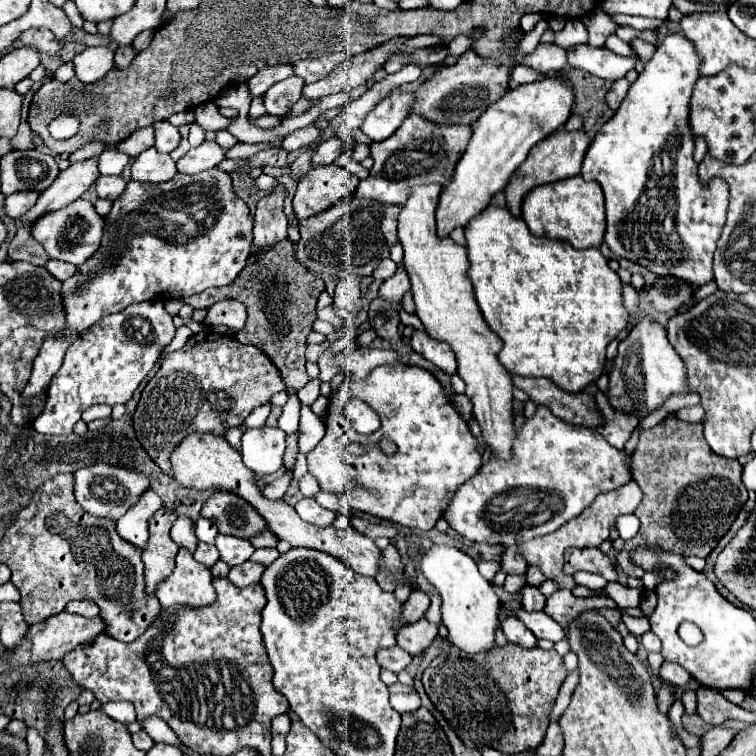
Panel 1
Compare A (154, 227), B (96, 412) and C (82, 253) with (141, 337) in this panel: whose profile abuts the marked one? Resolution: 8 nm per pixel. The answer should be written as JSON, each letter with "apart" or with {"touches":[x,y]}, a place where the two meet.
{"A":{"touches":[88,328]},"B":{"touches":[95,404]},"C":"apart"}

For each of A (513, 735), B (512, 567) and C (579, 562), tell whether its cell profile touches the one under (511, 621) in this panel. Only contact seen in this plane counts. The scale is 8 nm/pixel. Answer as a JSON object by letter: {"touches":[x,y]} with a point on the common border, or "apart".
{"A":{"touches":[521,645]},"B":"apart","C":"apart"}

